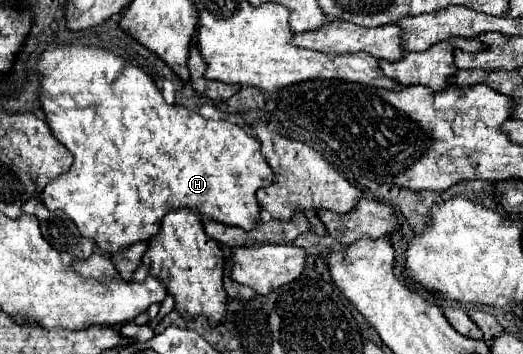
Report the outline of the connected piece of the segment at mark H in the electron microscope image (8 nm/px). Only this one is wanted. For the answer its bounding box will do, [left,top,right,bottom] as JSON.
[38,46,274,254]

